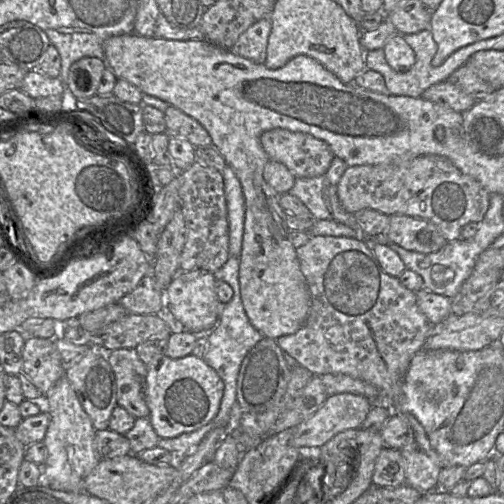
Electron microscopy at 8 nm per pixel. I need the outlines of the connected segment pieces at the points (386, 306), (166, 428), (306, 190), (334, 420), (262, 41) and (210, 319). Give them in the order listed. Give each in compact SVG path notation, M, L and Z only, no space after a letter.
M312 236L305 245L296 248L296 254L310 293L310 311L305 324L297 332L276 339L279 347L314 376L345 374L375 386L388 401L393 414L401 415L408 427L407 441L400 450L405 460L405 484L422 493L435 490L442 470L441 462L423 426L407 410L403 392L410 362L423 349L433 326L420 311L416 292L407 289L397 277L383 270L368 238L362 236Z
M159 354L146 367L145 399L150 411L148 419L160 438L174 438L197 430L216 416L224 383L202 358L190 354L172 359L165 354Z
M334 157L324 174L312 178L296 178L288 193L299 198L314 219L337 221L358 231L354 214L342 207L337 193L339 180L348 167L342 159Z
M340 393L329 396L323 405L308 419L291 429L290 445L300 452L317 451L336 434L348 430L358 429L366 419L372 408L372 402L358 394Z
M263 18L244 31L231 50L243 58L247 58L255 63L264 64L270 31L270 18Z
M204 270L180 271L165 289L166 306L184 326L184 331L196 337L208 336L220 319L222 304L216 292L216 279L212 272Z

